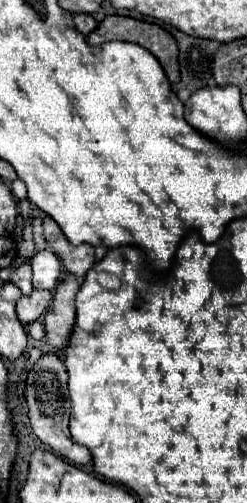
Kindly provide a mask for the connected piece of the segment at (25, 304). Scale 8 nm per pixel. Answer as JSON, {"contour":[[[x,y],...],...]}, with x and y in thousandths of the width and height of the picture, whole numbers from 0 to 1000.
{"contour":[[[138,577],[121,588],[89,588],[65,608],[65,624],[81,640],[97,648],[121,648],[138,636],[154,636],[194,616],[202,596],[211,596],[211,584],[186,577]]]}

